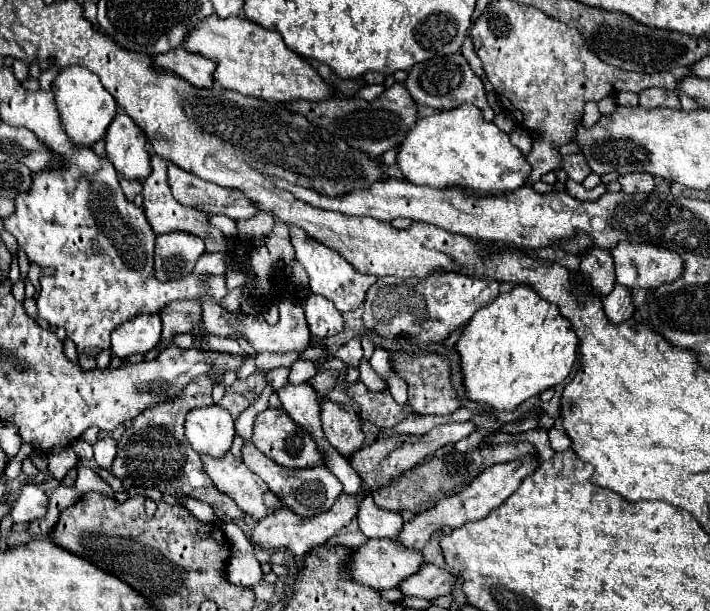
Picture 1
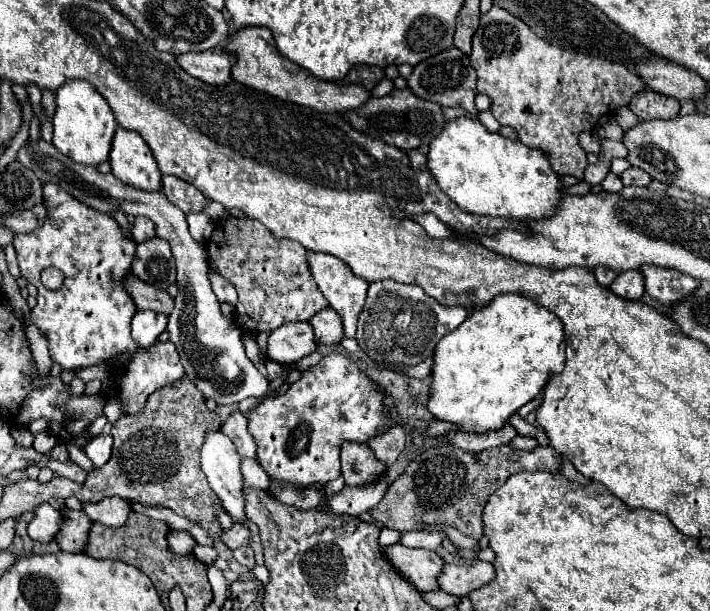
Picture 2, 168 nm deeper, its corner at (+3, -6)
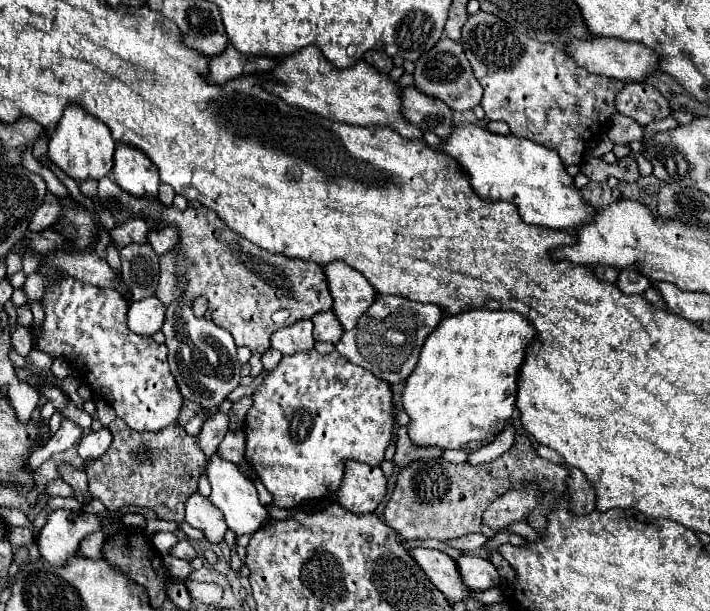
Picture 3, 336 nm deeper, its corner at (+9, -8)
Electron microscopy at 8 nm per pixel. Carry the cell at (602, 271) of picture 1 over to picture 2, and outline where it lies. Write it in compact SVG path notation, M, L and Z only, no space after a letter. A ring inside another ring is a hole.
M595 266L595 268L593 268L593 274L595 274L597 282L599 282L601 286L605 286L605 288L609 288L611 282L615 280L615 276L617 276L615 270L607 270L605 266Z

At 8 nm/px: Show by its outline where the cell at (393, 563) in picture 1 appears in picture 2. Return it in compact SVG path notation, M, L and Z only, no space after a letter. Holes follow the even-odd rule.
M393 544L383 548L383 556L393 566L393 570L419 592L437 590L435 576L439 576L443 560L433 550L415 550Z

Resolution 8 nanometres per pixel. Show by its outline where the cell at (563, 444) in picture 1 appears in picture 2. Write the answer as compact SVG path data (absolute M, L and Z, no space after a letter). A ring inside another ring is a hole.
M517 436L517 438L511 442L511 446L517 448L517 450L535 450L535 448L539 446L539 442L537 442L537 438L533 438L533 436Z

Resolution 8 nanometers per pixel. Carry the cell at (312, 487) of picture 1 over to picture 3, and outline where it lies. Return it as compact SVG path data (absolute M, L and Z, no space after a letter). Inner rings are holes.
M217 412L203 422L203 426L197 434L197 442L207 460L217 451L219 444L225 438L227 430L229 430L227 426L229 426L229 416L223 412Z

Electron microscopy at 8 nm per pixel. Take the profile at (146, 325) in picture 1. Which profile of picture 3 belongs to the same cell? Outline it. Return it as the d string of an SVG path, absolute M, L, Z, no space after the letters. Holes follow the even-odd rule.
M155 296L133 302L129 306L129 328L143 336L153 336L165 322L165 304Z

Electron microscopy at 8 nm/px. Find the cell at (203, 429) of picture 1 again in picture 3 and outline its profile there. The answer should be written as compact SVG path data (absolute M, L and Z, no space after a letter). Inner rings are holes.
M215 454L215 456L209 460L207 474L209 474L211 488L213 488L209 500L223 512L227 526L229 526L237 536L253 534L253 532L257 532L261 526L265 526L265 524L271 520L267 508L261 506L261 502L259 502L259 496L257 496L257 490L255 490L253 482L247 480L247 476L243 476L233 462L225 462L225 460L221 460L221 458Z

